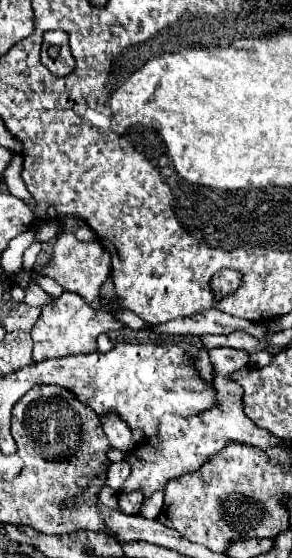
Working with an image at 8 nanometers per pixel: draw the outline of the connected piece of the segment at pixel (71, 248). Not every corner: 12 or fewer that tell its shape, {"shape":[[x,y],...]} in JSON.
{"shape":[[78,216],[62,219],[52,256],[34,272],[86,304],[110,278],[110,253],[74,238]]}

